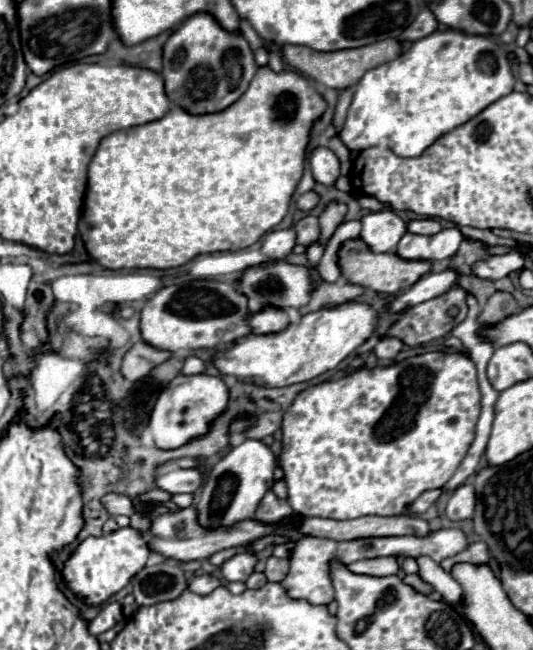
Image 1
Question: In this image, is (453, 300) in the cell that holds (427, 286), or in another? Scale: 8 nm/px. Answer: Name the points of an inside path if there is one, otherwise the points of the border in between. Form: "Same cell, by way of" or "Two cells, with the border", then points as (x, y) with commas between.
Two cells, with the border (401, 314), (410, 307), (418, 305), (418, 303), (423, 303), (428, 301), (428, 299), (443, 295), (451, 290), (458, 280)

